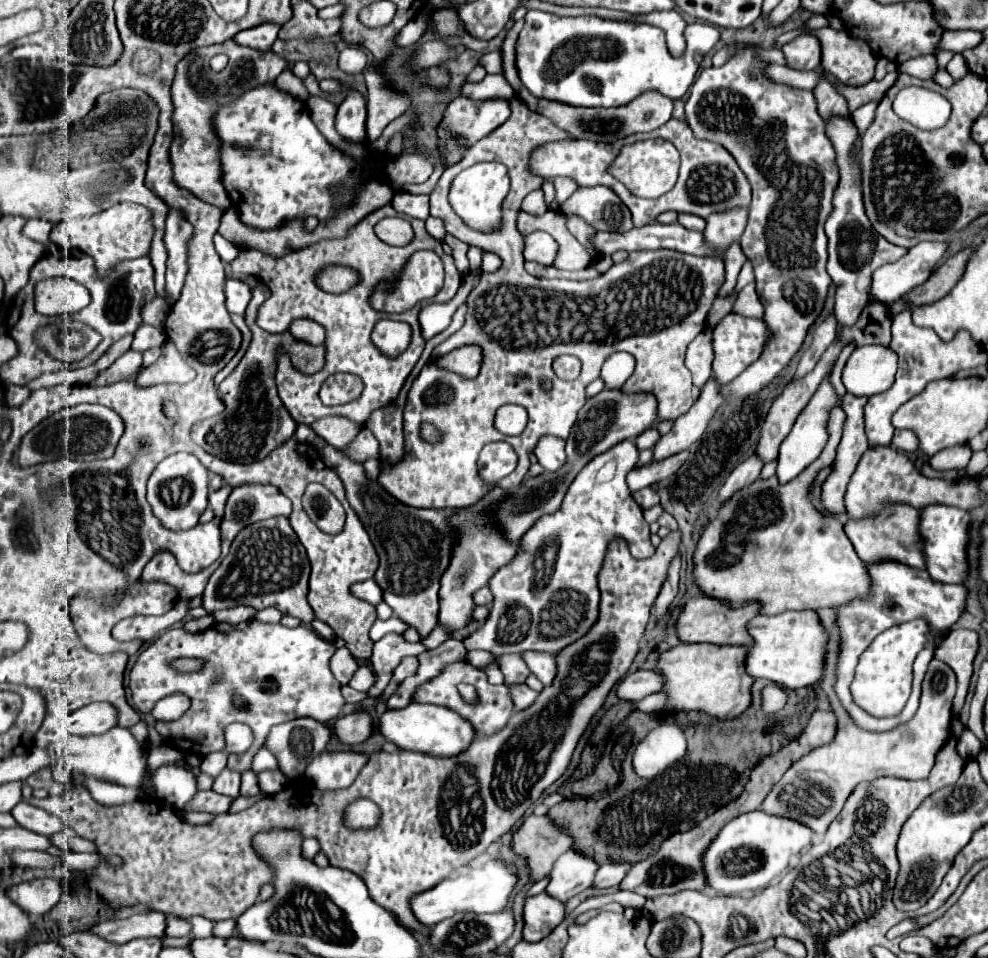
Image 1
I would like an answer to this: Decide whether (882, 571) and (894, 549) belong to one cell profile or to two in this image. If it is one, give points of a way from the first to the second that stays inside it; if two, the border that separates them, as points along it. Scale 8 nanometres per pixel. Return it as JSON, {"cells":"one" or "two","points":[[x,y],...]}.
{"cells":"two","points":[[864,562],[877,563],[881,560],[896,560],[897,562],[906,564],[907,566],[912,566],[913,568],[918,568],[919,570],[926,570]]}

